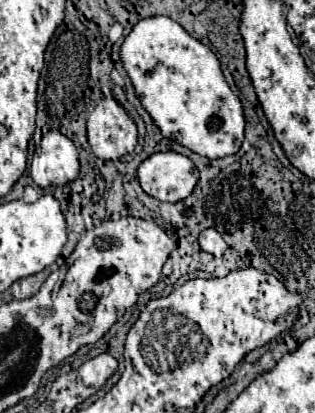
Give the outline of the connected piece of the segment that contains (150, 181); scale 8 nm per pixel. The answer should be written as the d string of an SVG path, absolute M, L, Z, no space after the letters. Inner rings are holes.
M157 152L141 162L139 182L141 188L161 202L185 200L199 180L195 164L177 152Z

